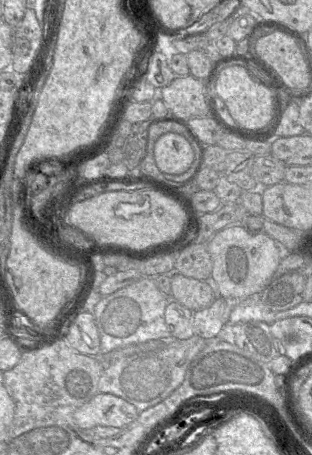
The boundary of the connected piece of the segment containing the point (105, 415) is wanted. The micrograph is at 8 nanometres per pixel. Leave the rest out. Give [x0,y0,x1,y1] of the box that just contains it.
[74,393,139,429]

